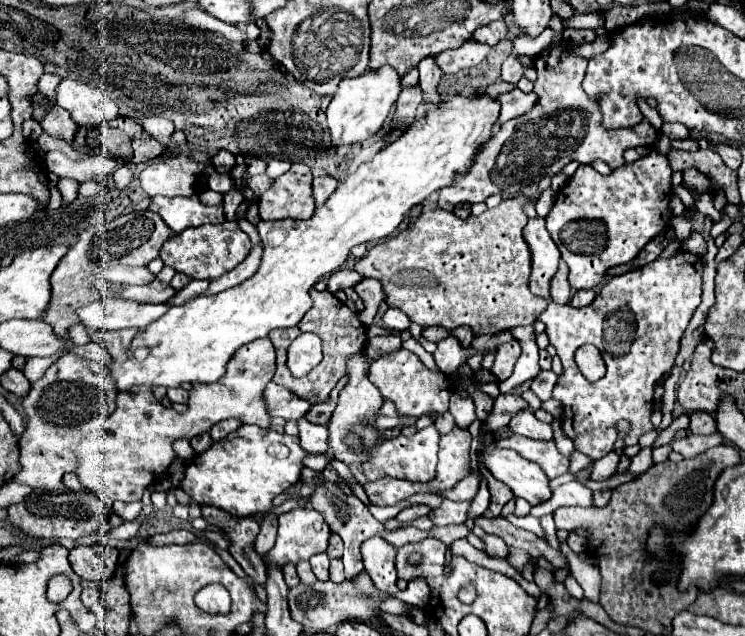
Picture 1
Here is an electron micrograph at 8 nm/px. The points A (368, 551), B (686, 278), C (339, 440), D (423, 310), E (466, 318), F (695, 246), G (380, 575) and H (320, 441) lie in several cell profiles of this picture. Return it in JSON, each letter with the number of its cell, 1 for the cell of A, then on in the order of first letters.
{"A":1,"B":2,"C":3,"D":4,"E":4,"F":5,"G":1,"H":6}

